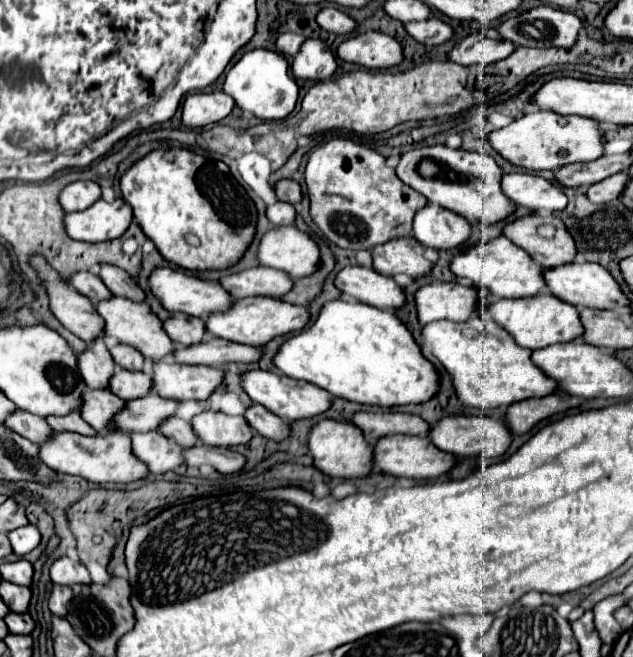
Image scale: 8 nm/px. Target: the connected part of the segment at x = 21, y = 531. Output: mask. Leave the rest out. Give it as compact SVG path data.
M24 525L24 527L10 531L8 539L12 543L12 551L22 557L22 555L30 553L40 543L40 531L34 525Z

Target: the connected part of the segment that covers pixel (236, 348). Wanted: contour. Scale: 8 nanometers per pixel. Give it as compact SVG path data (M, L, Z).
M206 339L194 345L176 345L170 361L180 365L214 365L222 367L230 361L252 363L260 359L260 347L250 347L226 339Z

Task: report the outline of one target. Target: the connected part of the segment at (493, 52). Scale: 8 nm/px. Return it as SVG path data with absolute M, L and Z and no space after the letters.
M482 29L480 33L470 33L462 37L450 51L448 59L460 65L490 65L492 61L500 61L512 53L516 45L512 41L502 39L496 29Z

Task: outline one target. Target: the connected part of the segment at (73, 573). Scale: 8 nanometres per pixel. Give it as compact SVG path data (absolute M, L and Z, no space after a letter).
M60 557L50 565L50 577L54 583L60 585L74 585L74 583L88 583L90 575L88 569L70 557Z

